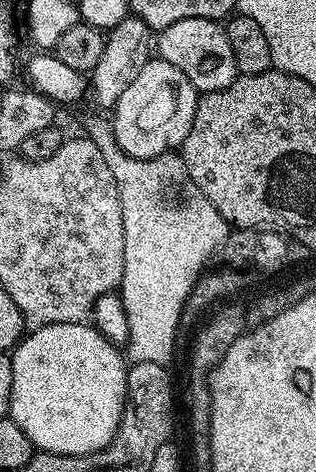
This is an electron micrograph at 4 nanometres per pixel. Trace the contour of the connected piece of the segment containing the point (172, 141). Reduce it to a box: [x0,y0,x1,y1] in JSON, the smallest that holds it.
[112,57,200,159]

